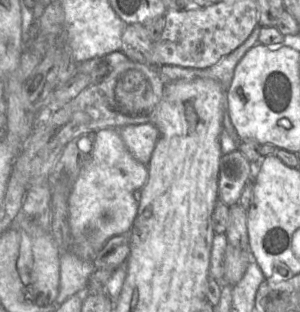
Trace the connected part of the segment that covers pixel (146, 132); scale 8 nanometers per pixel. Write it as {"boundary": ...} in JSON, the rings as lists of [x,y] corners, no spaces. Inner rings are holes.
{"boundary":[[[152,123],[127,125],[117,129],[133,157],[148,165],[159,138],[159,131]]]}

